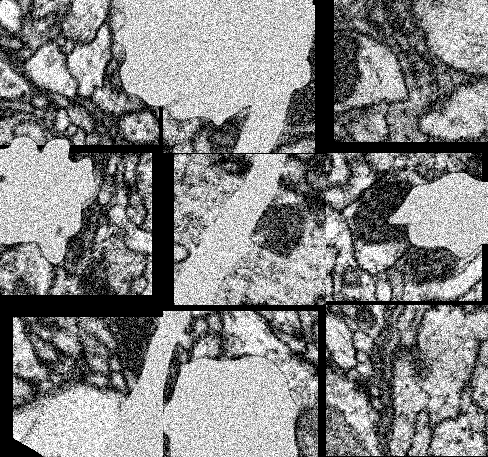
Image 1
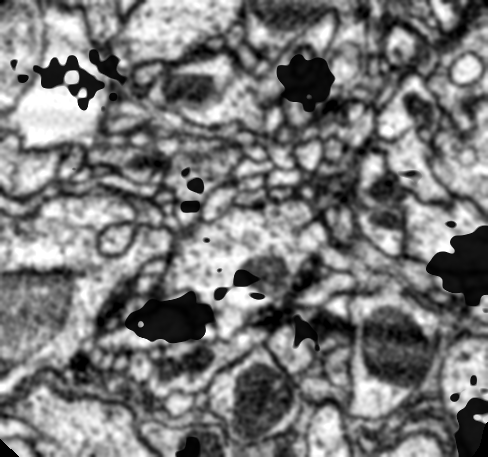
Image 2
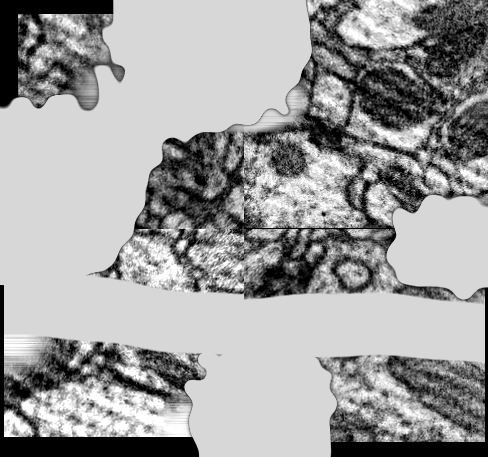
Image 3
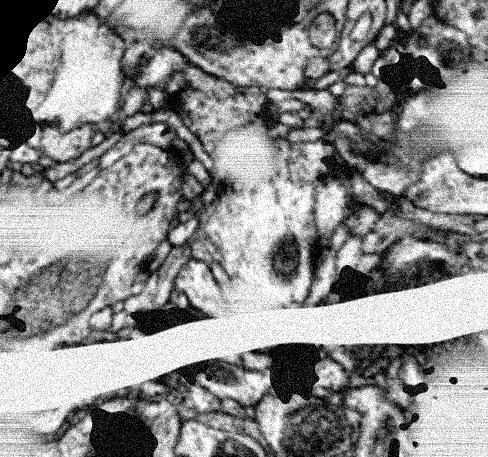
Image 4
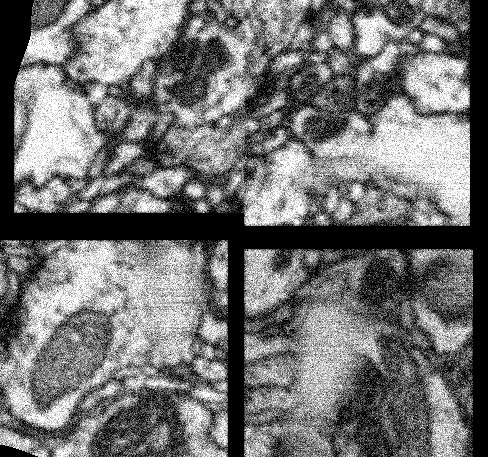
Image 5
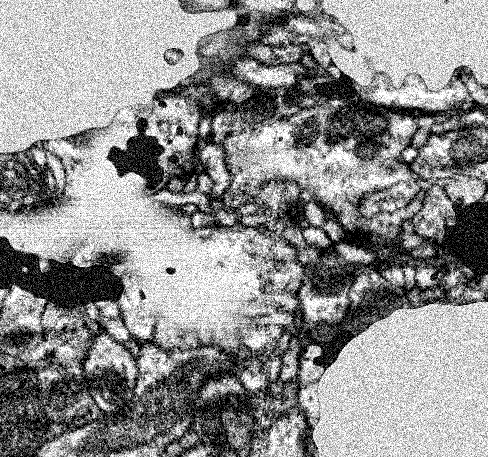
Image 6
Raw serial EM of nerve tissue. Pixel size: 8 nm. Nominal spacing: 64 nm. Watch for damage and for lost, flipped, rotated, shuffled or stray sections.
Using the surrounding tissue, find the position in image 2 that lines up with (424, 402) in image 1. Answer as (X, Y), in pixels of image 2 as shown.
(70, 443)

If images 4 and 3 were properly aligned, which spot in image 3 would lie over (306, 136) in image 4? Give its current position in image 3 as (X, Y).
(224, 219)

